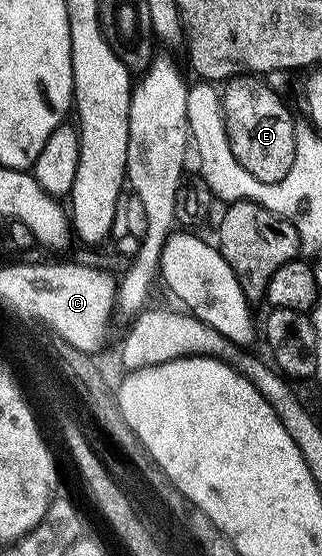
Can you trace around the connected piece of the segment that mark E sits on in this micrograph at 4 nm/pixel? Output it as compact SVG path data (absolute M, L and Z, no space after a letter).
M258 77L230 80L220 99L220 112L226 118L226 136L236 161L240 161L245 171L252 173L256 183L277 185L292 173L292 165L296 165L299 128L294 127L289 109L266 83L269 82Z

